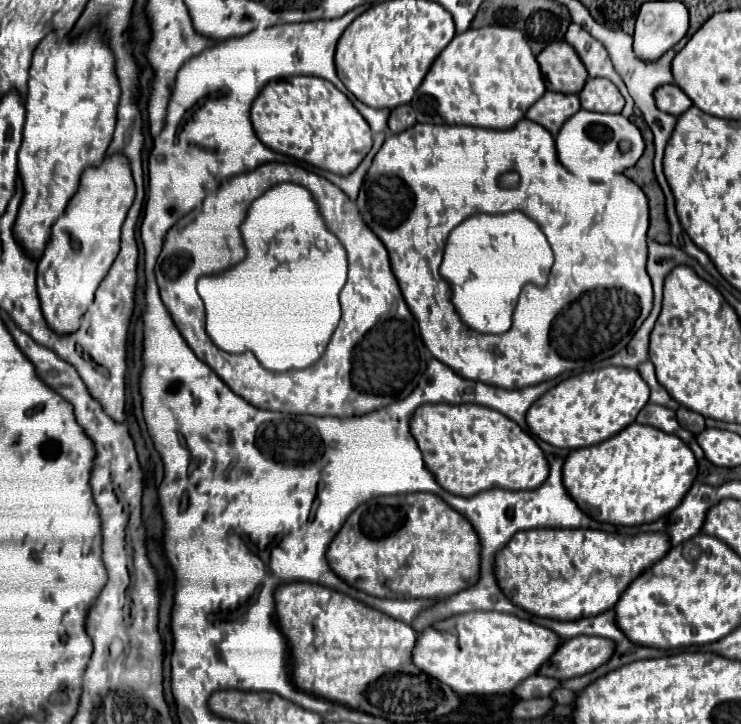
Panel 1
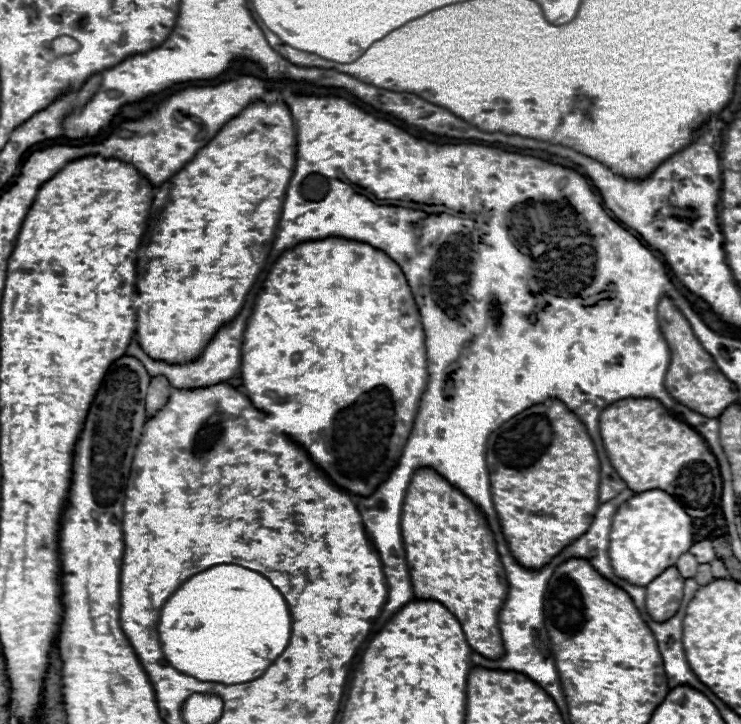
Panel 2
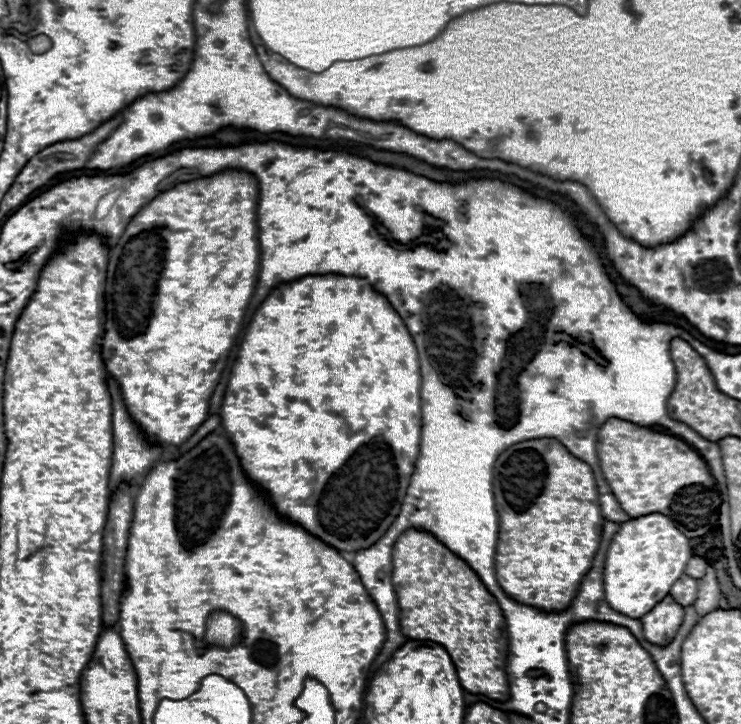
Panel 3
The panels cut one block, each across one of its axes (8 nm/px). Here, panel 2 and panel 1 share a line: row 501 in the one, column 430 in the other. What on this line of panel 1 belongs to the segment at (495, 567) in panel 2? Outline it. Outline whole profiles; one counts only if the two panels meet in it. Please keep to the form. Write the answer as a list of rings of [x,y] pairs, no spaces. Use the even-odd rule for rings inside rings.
[[[426,404],[410,420],[426,468],[438,484],[456,496],[474,496],[490,488],[534,490],[548,478],[548,460],[536,440],[508,416],[476,404]]]

